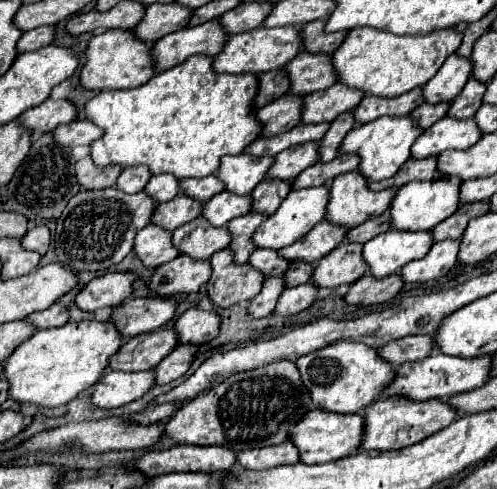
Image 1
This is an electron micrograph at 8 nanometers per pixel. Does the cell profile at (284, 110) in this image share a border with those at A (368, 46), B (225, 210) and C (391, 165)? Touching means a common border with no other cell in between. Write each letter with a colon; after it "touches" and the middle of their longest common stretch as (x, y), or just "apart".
A: apart
B: apart
C: apart

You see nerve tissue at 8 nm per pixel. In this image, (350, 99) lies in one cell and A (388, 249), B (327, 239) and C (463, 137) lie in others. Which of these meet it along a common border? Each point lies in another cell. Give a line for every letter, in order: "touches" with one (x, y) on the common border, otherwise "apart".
A: apart
B: apart
C: apart

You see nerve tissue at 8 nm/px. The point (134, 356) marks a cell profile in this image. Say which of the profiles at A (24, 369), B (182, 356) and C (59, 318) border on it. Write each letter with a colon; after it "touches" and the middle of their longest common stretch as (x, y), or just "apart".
A: touches (114, 354)
B: touches (166, 356)
C: apart

